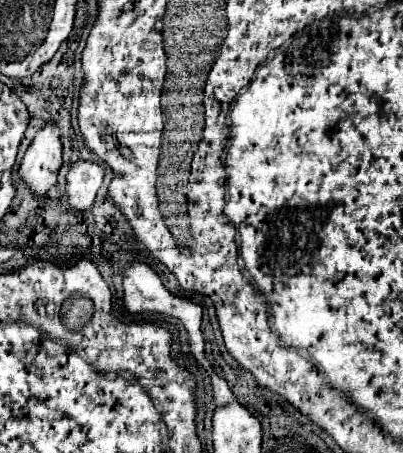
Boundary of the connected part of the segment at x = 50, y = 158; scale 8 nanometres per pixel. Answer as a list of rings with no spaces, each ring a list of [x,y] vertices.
[[[56,123],[44,125],[26,149],[18,175],[36,193],[46,195],[56,185],[62,163],[62,141]]]

